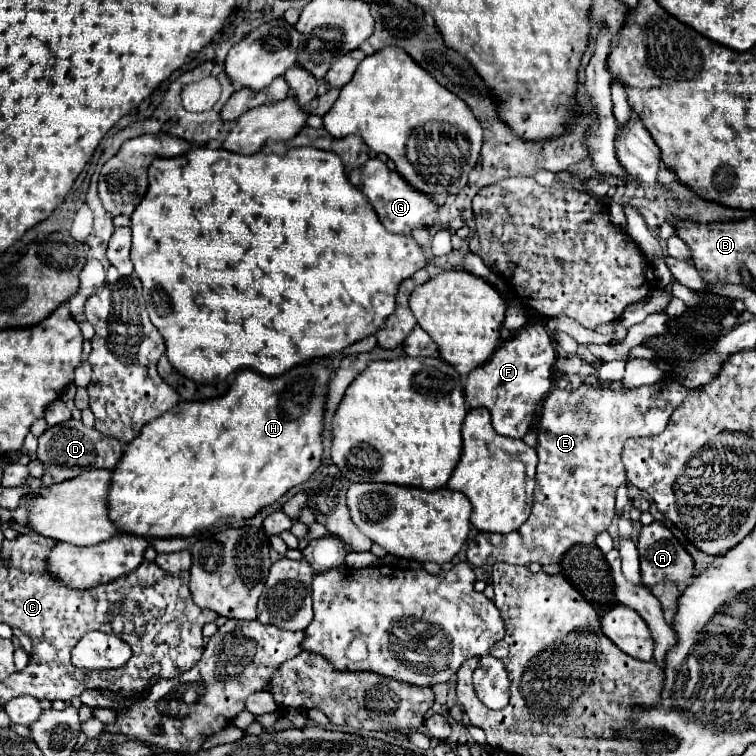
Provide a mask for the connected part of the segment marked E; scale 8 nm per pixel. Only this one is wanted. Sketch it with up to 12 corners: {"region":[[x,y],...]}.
{"region":[[686,387],[552,389],[534,507],[478,533],[474,567],[560,563],[594,543],[630,437],[660,435]]}

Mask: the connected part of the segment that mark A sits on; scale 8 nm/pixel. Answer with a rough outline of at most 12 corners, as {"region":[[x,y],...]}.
{"region":[[642,527],[636,545],[646,587],[690,583],[692,557],[668,527]]}

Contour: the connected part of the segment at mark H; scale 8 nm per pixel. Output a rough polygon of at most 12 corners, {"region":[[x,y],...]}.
{"region":[[330,359],[250,369],[124,447],[144,539],[254,517],[320,467]]}

